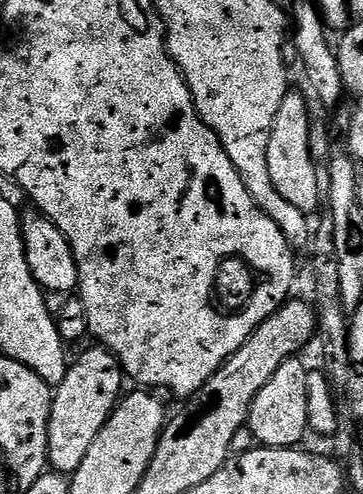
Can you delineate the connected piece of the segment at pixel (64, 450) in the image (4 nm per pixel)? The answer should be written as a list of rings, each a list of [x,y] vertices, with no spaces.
[[[93,346],[78,357],[66,369],[64,382],[53,389],[54,402],[50,415],[50,462],[49,467],[55,472],[72,474],[84,462],[96,434],[108,422],[123,395],[122,364],[108,349]]]

